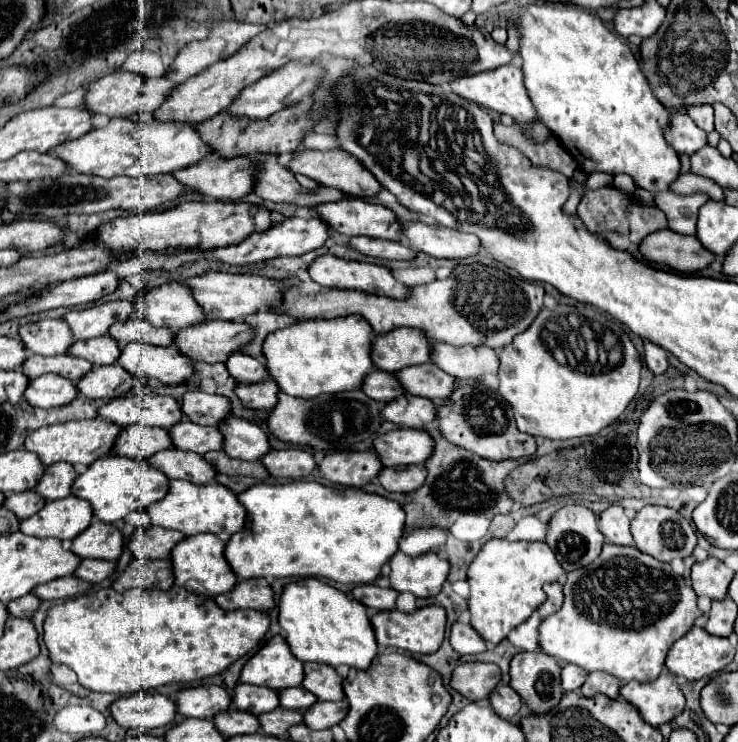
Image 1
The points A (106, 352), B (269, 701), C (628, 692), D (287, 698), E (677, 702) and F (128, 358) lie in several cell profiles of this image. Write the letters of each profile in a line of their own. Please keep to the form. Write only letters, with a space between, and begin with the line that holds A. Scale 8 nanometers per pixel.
A
B
C E
D
F

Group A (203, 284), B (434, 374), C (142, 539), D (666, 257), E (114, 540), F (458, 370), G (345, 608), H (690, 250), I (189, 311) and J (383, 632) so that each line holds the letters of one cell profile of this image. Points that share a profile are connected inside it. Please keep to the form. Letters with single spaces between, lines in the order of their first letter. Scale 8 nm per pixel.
A
B
C
D H
E
F
G
I
J

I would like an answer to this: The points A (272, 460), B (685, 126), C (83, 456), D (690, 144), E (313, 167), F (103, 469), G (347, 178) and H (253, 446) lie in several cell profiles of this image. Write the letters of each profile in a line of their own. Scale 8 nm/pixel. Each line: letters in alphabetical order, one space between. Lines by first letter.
A
B D
C
E G
F
H

